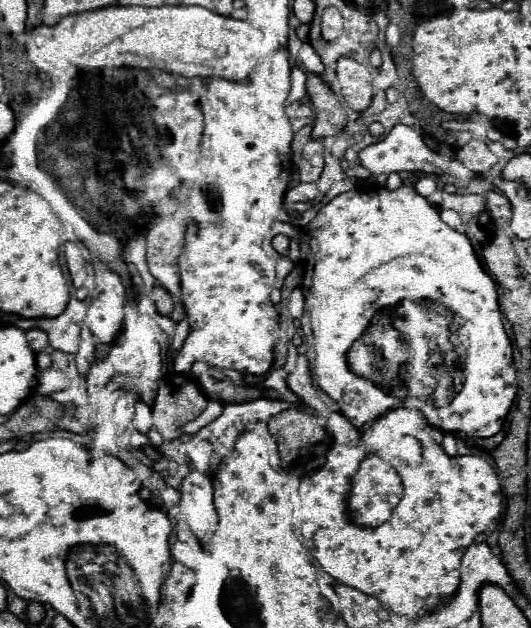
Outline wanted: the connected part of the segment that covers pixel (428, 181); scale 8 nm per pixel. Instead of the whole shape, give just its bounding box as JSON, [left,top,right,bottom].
[414,176,436,198]

